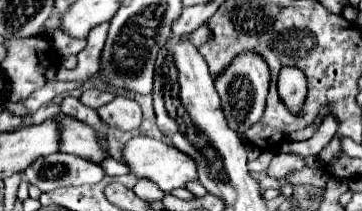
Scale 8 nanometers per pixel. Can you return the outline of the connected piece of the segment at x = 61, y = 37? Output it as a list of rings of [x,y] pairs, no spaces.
[[[57,29],[53,33],[53,43],[55,49],[59,53],[59,57],[67,57],[67,55],[77,55],[83,47],[85,47],[85,39],[73,39],[67,33],[63,33],[61,29]]]

